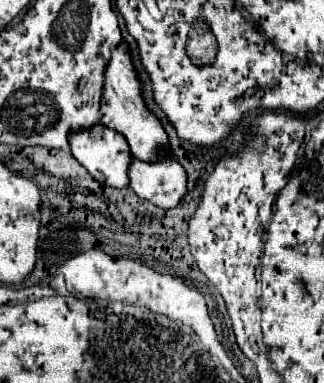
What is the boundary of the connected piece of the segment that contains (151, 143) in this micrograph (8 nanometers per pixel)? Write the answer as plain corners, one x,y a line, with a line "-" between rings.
122,43
110,57
110,63
108,63
108,69
106,69
100,113
102,113
102,123
106,127
110,127
110,129
114,129
114,131
118,131
120,135
126,137
126,141
130,145
130,151
136,159
156,161
156,159
162,159
170,153
168,135
166,135
162,123
156,119
154,113
150,113
146,109
146,105
142,101
140,83
138,83
134,67
132,67
126,43

